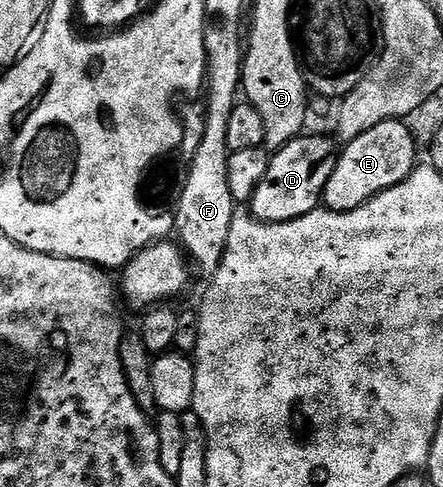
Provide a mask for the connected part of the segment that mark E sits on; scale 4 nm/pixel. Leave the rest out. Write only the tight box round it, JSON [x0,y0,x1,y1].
[321,119,420,213]

